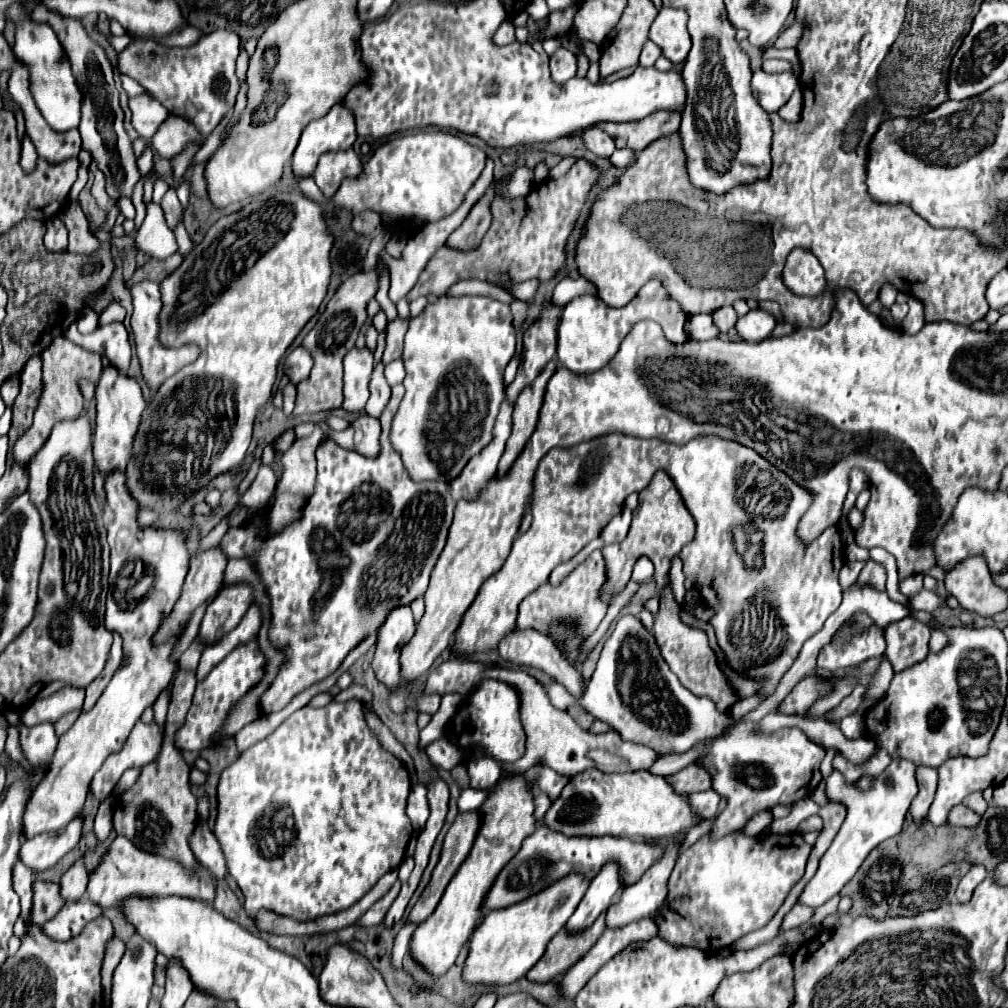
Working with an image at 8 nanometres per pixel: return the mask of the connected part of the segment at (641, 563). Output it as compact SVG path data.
M639 558L635 568L633 568L633 576L631 576L637 584L647 584L653 578L653 564L649 558Z

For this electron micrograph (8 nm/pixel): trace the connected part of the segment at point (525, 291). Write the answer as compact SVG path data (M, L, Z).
M525 280L525 282L521 282L521 284L513 284L513 286L509 286L509 289L505 290L509 292L515 300L519 298L519 300L527 302L527 300L535 294L537 286L539 286L539 280Z

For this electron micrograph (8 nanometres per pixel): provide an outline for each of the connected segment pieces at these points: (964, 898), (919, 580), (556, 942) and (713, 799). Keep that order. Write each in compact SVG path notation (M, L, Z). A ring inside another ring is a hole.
M973 866L959 882L959 888L955 892L957 902L969 902L973 890L987 878L987 870L983 866Z
M913 574L913 576L899 582L899 592L905 596L911 596L911 594L919 592L921 588L923 588L923 576L921 574Z
M601 914L593 922L593 928L589 928L589 932L577 932L577 936L565 930L557 932L557 936L553 936L553 940L547 944L545 956L529 970L527 978L531 982L545 984L565 974L597 942L597 938L603 934L605 928L607 928L605 914Z
M705 790L705 792L697 792L697 794L689 794L689 804L691 804L691 810L699 812L699 816L703 820L707 818L713 818L719 810L719 802L721 798L713 792L713 790Z

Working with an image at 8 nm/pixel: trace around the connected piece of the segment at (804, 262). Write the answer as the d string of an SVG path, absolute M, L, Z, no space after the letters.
M807 248L791 250L783 270L783 280L789 290L801 296L820 295L827 285L823 266Z

